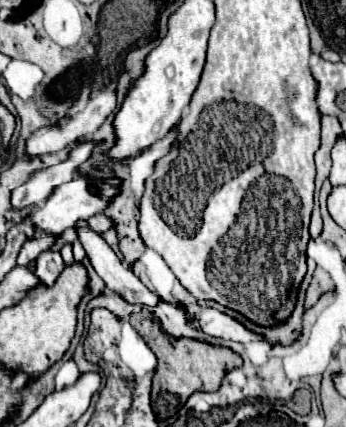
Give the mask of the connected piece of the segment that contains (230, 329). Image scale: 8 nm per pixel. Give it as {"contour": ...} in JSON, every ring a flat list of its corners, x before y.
{"contour":[[208,308,204,312,190,314,190,318,192,318,192,322,198,328,202,328,208,336,214,336,214,338,236,340,236,342,242,342,242,344,264,340,262,334,256,334,256,332,248,330,242,322,238,322,230,314,220,312,220,310,214,310,214,308]]}

